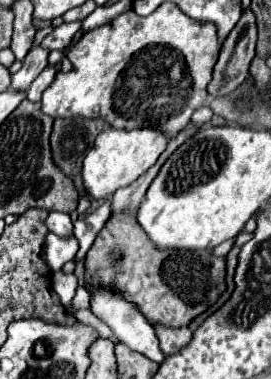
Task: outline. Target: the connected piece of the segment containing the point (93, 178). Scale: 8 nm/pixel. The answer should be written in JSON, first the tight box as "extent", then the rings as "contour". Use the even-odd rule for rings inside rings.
{"extent":[83,128,167,200],"contour":[[[105,128],[97,140],[95,146],[89,150],[89,154],[83,160],[83,186],[87,196],[95,200],[107,200],[115,194],[115,190],[129,186],[135,182],[141,174],[145,174],[165,152],[167,140],[163,134],[157,134],[155,130],[117,130],[117,128]]]}

